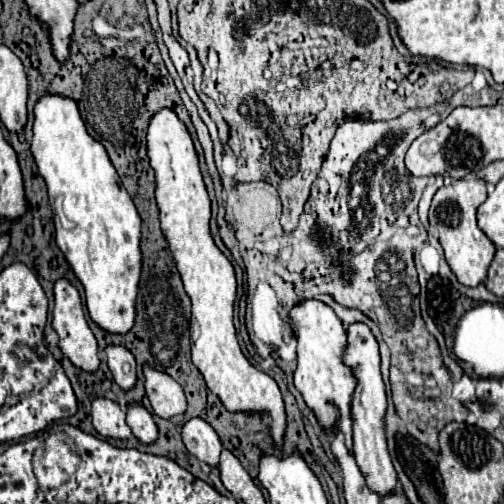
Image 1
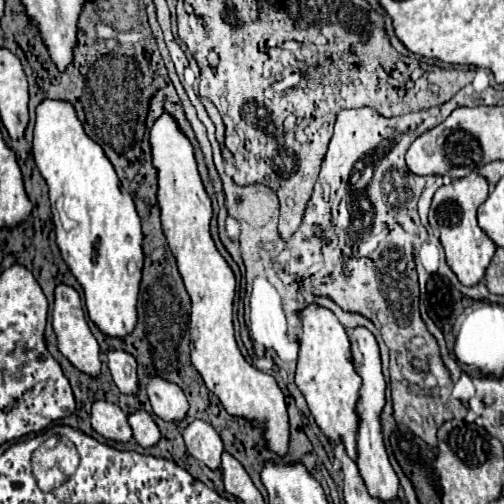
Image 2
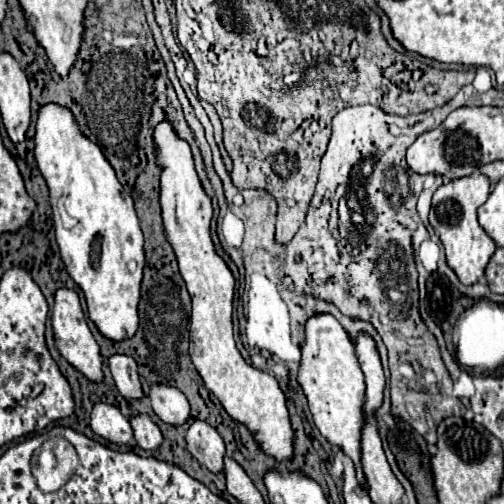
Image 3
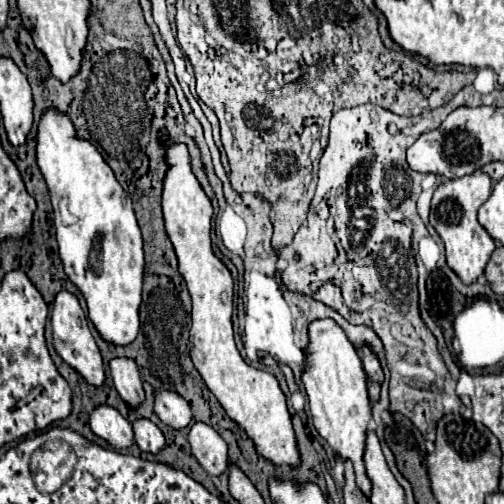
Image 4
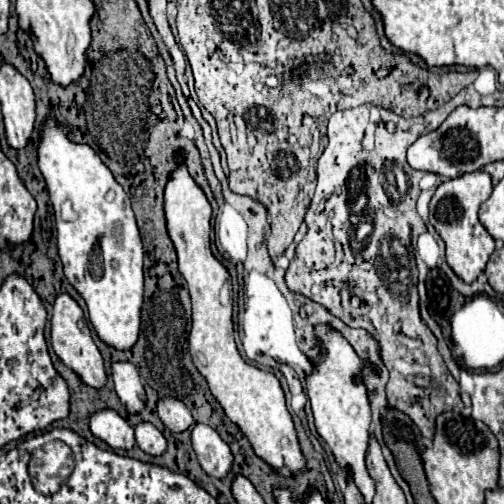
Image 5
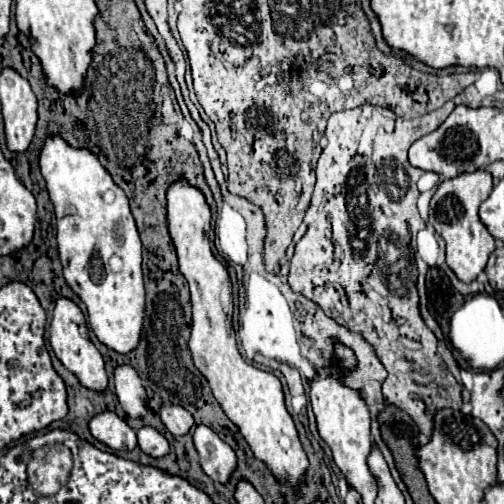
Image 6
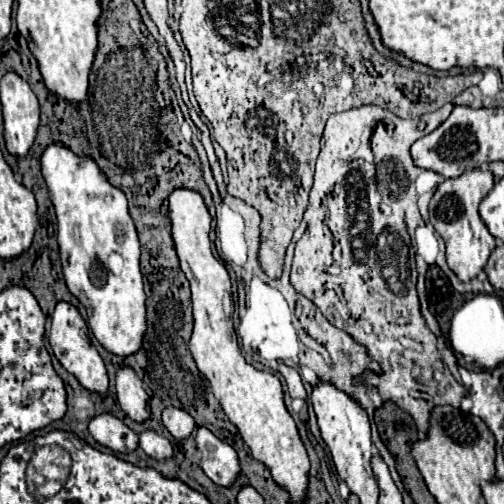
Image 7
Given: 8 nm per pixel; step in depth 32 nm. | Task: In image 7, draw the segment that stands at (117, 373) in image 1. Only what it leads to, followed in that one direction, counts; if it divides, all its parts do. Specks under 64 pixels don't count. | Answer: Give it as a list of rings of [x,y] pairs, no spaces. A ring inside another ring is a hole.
[[[122,368],[116,374],[116,398],[124,414],[134,422],[142,424],[150,418],[148,394],[142,388],[142,380],[130,368]]]

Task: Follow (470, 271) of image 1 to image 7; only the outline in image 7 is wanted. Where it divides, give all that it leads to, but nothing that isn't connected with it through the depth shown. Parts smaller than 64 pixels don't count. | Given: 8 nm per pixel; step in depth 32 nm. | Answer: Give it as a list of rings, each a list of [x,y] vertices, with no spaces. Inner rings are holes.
[[[476,168],[464,172],[454,180],[444,180],[430,200],[430,222],[446,242],[446,260],[450,270],[462,282],[470,282],[486,266],[488,256],[496,246],[494,236],[488,232],[486,224],[478,214],[478,206],[482,198],[492,190],[492,186],[494,174],[488,168]]]

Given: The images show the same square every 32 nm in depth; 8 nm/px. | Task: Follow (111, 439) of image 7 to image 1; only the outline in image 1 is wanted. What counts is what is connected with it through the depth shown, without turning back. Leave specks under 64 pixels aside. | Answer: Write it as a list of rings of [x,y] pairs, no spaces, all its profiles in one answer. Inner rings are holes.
[[[98,398],[92,402],[92,426],[104,438],[128,440],[132,436],[132,430],[126,424],[126,414],[116,402],[106,398]]]

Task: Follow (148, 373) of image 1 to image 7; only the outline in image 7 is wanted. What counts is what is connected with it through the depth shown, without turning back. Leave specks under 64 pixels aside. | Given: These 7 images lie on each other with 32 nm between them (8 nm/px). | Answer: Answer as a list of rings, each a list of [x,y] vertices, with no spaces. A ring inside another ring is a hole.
[[[168,408],[162,412],[162,422],[168,428],[168,432],[176,438],[176,440],[184,440],[192,434],[192,430],[196,428],[192,416],[188,416],[188,412],[178,410],[178,408]]]

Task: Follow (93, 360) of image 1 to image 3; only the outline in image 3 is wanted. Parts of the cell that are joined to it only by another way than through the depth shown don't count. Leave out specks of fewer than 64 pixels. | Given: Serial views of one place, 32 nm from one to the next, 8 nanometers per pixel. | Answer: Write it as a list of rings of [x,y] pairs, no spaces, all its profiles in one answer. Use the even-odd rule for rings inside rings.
[[[60,288],[56,292],[56,302],[54,302],[54,310],[52,310],[52,328],[54,328],[54,342],[58,352],[78,370],[82,372],[90,382],[102,382],[104,374],[102,374],[102,356],[100,356],[100,348],[86,324],[86,316],[82,312],[78,294],[68,290],[68,288]]]

